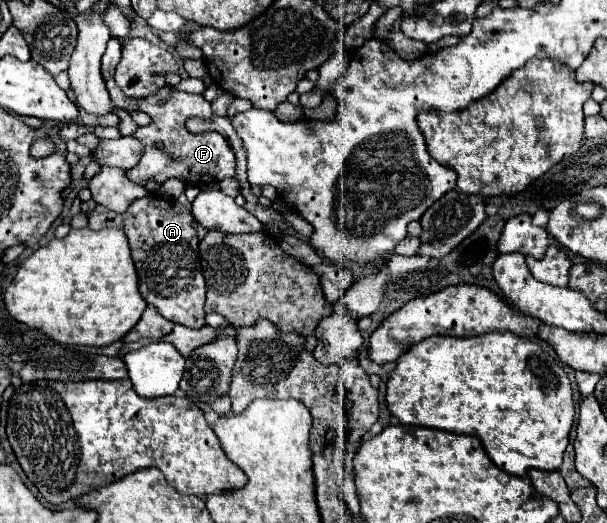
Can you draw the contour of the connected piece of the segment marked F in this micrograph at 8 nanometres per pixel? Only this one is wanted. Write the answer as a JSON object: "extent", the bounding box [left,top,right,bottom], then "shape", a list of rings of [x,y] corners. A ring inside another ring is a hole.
{"extent":[101,38,235,186],"shape":[[[111,38],[107,44],[107,52],[101,58],[101,74],[103,74],[103,80],[107,82],[107,90],[109,90],[113,104],[123,110],[143,110],[145,114],[151,116],[151,124],[137,128],[133,132],[133,136],[137,140],[141,140],[141,144],[143,144],[143,156],[135,168],[125,170],[125,176],[129,176],[131,182],[137,182],[141,186],[145,186],[149,180],[163,184],[169,178],[177,178],[185,184],[191,182],[195,186],[207,186],[207,184],[213,184],[213,182],[219,182],[225,178],[233,178],[235,176],[235,152],[229,146],[229,142],[217,132],[191,134],[185,128],[185,120],[191,116],[211,118],[213,116],[211,104],[201,94],[187,94],[187,92],[173,90],[169,86],[159,88],[157,96],[147,96],[143,100],[131,100],[127,96],[123,96],[123,92],[119,90],[119,86],[113,80],[115,66],[117,66],[119,58],[121,58],[121,42],[117,38]],[[155,142],[161,142],[165,148],[155,150],[153,148]]]}

